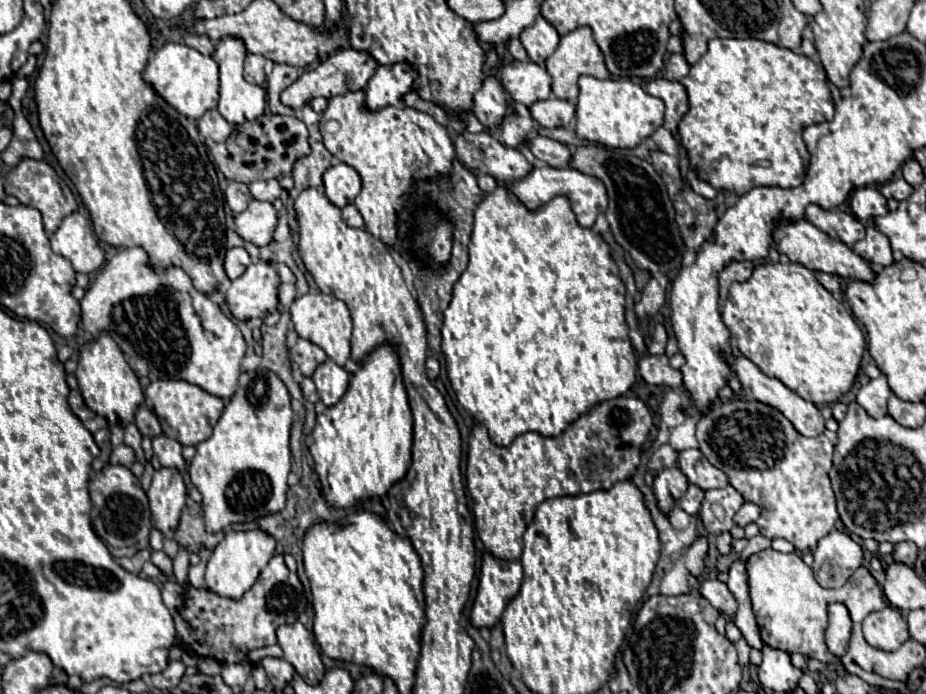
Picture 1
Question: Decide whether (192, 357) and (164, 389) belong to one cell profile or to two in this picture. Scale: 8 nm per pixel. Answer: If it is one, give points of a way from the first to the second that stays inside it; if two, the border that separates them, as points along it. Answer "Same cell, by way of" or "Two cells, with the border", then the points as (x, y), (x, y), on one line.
Two cells, with the border (155, 379), (185, 380), (185, 382), (196, 384), (199, 388), (203, 388), (205, 392), (220, 396), (226, 401)

